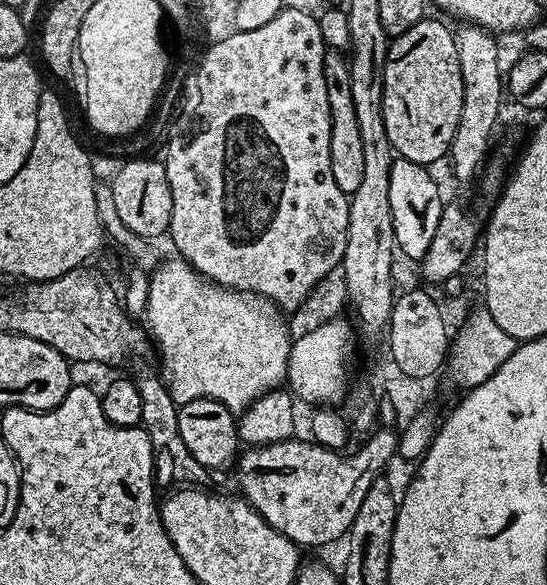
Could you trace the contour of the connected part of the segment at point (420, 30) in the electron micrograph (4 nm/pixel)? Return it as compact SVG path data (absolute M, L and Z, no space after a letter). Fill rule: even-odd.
M425 18L388 43L383 67L383 121L396 157L424 166L440 163L451 151L462 105L461 62L457 62L455 34L450 27Z

